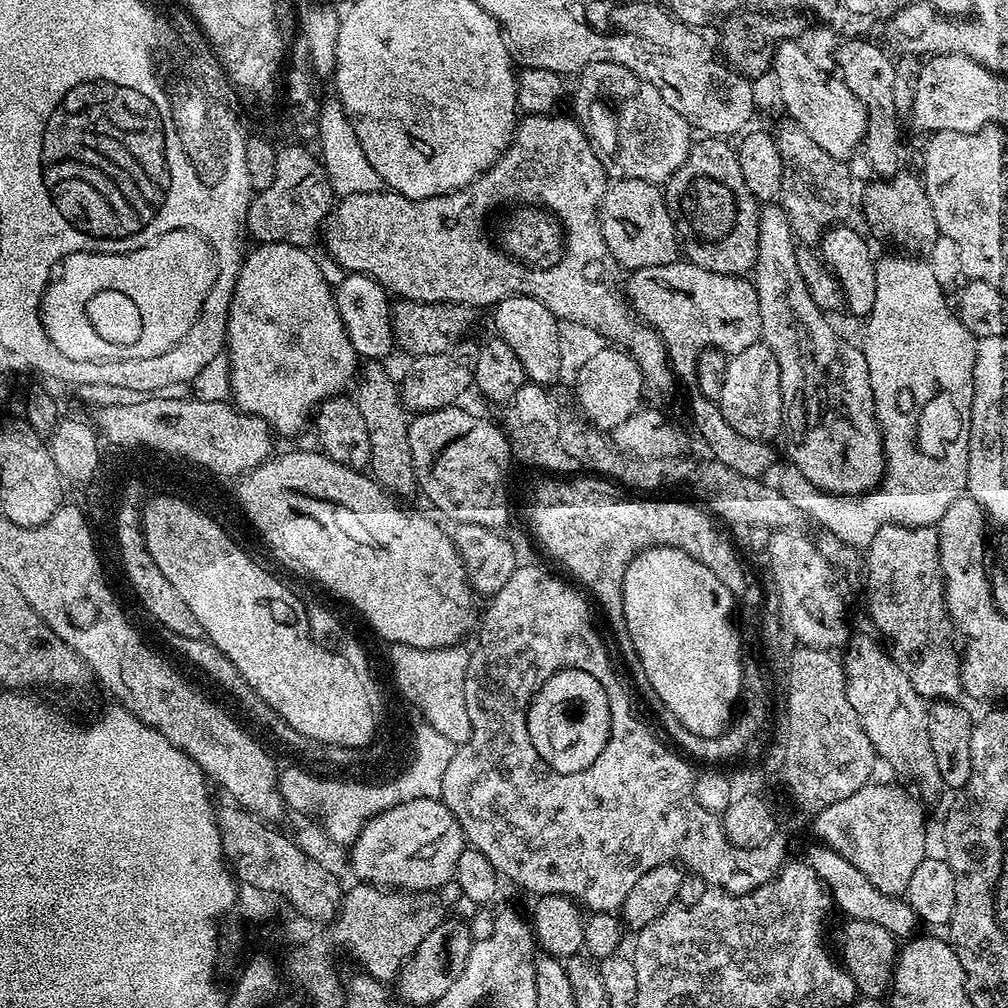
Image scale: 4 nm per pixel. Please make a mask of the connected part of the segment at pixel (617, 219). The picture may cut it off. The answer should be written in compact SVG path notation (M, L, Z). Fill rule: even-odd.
M629 180L609 183L600 203L600 233L610 250L613 261L625 270L670 264L678 256L678 237L663 191L645 180Z

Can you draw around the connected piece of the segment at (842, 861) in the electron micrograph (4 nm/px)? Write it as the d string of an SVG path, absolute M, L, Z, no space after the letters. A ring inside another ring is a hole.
M816 842L813 845L808 856L806 855L806 862L812 867L814 874L818 874L824 887L828 889L828 895L832 897L833 905L837 909L841 908L847 919L878 922L878 926L890 930L890 934L897 938L911 937L917 931L915 928L918 926L918 919L908 901L898 896L882 894L882 890L875 888L866 878L866 874L862 874L862 870L858 870L850 862L846 862L846 858L842 858L827 844Z

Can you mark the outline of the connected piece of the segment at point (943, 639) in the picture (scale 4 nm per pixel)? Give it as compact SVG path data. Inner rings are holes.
M882 526L868 543L862 564L866 572L868 568L868 616L888 639L892 660L910 678L910 686L919 696L932 702L956 700L962 692L962 656L957 645L956 648L952 645L954 632L944 601L944 576L940 573L935 527Z

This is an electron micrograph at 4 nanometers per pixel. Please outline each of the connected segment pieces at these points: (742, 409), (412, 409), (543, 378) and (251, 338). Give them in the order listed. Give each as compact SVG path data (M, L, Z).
M764 343L755 344L735 353L727 361L722 378L721 396L718 401L722 417L748 439L771 441L776 431L785 423L784 403L780 389L780 371L774 354Z
M461 342L449 352L442 354L430 354L429 356L414 356L404 358L396 354L389 355L386 367L392 381L399 389L400 401L409 413L419 414L433 412L439 408L450 408L457 403L456 400L467 388L474 384L474 369L476 366L477 345L469 342Z
M508 296L505 300L501 300L495 305L496 312L496 328L499 339L506 342L506 346L510 346L510 350L514 350L514 354L518 354L518 362L522 362L522 370L525 377L533 384L551 385L552 380L559 372L562 372L562 357L560 355L560 329L561 321L546 306L542 306L542 302L538 302L529 296Z
M260 244L256 249L249 251L245 255L243 264L240 265L240 272L236 275L236 289L232 295L232 305L228 315L228 338L226 341L226 355L229 362L229 386L231 388L231 399L235 407L242 412L248 412L251 416L262 418L268 423L277 437L289 436L295 437L297 434L305 431L307 422L313 415L314 409L324 400L343 393L344 388L353 383L354 377L358 372L358 357L350 338L344 329L342 318L338 314L338 306L334 295L333 285L322 278L320 269L320 260L311 256L308 248L299 248L293 244Z

